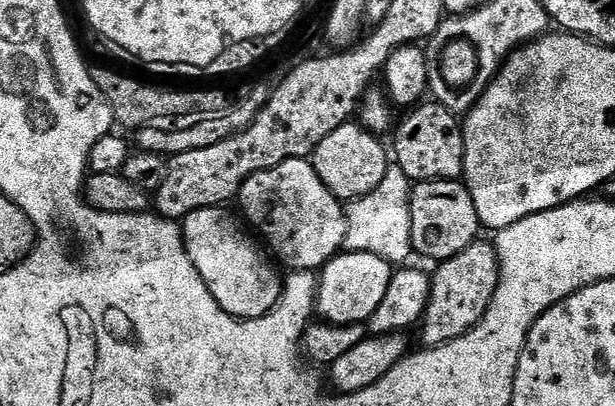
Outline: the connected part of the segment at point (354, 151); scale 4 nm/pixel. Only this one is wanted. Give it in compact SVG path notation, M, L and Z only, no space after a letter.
M347 122L332 130L332 134L316 146L312 154L314 170L320 182L339 202L358 200L380 185L388 167L388 152L382 149L378 140L381 139L377 135L363 130L357 123Z

